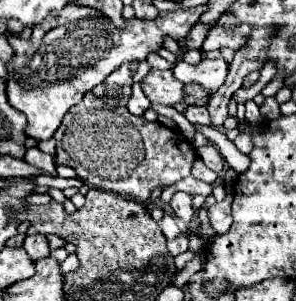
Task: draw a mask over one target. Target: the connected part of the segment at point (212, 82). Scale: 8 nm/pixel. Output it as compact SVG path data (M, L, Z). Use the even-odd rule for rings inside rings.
M219 57L219 59L215 59L215 61L203 59L199 65L189 65L189 63L185 63L185 61L179 61L179 63L175 65L173 73L175 73L175 77L177 77L181 83L185 83L185 85L197 83L197 85L201 85L203 89L207 89L209 95L213 95L213 93L219 89L219 85L225 81L227 69L229 69L227 61L225 61L223 57Z

